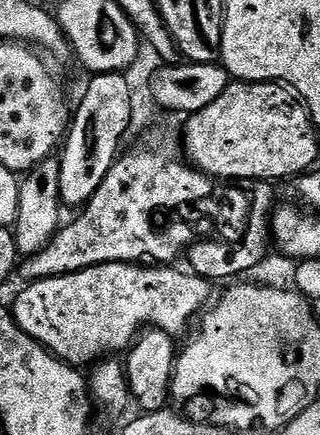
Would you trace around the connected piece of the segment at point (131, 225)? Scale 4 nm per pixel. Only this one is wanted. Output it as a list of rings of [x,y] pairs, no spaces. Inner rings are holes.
[[[158,126],[155,130],[148,131],[142,138],[142,147],[140,147],[139,150],[130,150],[127,154],[126,152],[127,150],[117,159],[117,162],[114,163],[114,166],[108,172],[107,176],[104,177],[104,182],[100,184],[100,188],[96,189],[95,195],[92,196],[89,202],[85,203],[85,205],[81,207],[80,212],[82,212],[82,215],[80,215],[75,222],[67,221],[65,225],[59,229],[58,233],[55,234],[54,239],[52,239],[40,253],[29,255],[29,257],[21,263],[20,274],[23,274],[23,276],[26,277],[25,281],[27,283],[39,282],[45,278],[55,278],[61,274],[80,272],[84,268],[92,268],[93,266],[99,266],[100,264],[108,264],[109,262],[132,262],[135,264],[142,264],[149,260],[154,264],[174,264],[177,263],[174,261],[176,261],[181,254],[183,257],[184,251],[187,251],[190,248],[191,244],[195,241],[195,238],[189,224],[182,224],[182,226],[170,226],[167,230],[162,231],[154,230],[154,213],[156,213],[157,210],[174,210],[177,206],[190,208],[194,202],[197,202],[199,195],[206,194],[207,185],[205,181],[210,175],[204,174],[202,171],[196,170],[190,165],[189,161],[187,161],[184,157],[183,143],[181,141],[174,142],[174,134],[166,126]]]

